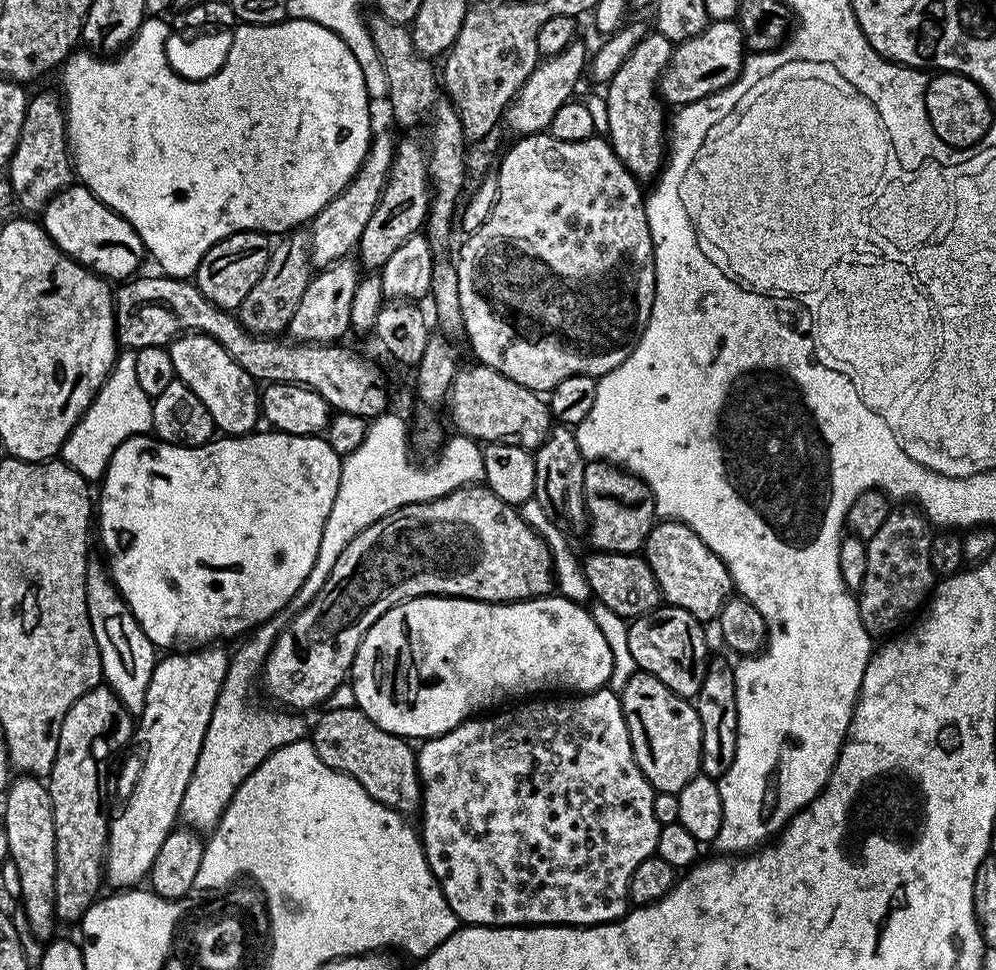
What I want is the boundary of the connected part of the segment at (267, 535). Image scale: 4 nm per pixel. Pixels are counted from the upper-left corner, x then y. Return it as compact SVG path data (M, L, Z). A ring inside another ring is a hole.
M253 430L246 436L221 435L197 448L167 444L165 440L157 440L148 434L131 436L126 442L122 442L122 446L118 446L118 450L114 450L110 458L108 469L99 485L100 492L98 488L100 544L104 547L106 567L116 583L116 589L123 594L134 618L138 618L142 630L157 648L199 650L215 645L223 636L236 636L239 632L251 633L252 629L288 606L290 598L298 594L298 586L306 582L306 574L310 574L318 558L322 530L326 526L326 518L330 518L330 506L334 506L334 498L338 494L342 457L320 434L295 436L275 430L260 431Z

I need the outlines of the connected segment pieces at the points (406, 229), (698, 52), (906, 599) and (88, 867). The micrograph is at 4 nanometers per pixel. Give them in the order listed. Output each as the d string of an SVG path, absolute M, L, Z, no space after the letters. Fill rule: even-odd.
M397 143L396 154L388 171L388 181L384 184L378 206L374 214L370 214L370 222L366 222L366 230L362 230L358 249L359 263L368 270L383 268L390 254L394 254L394 250L398 250L406 238L425 227L429 199L430 177L425 149L421 145L419 148L416 144Z
M736 20L711 21L702 34L694 34L694 38L686 38L673 47L670 62L660 76L658 95L668 106L698 102L733 84L744 69L745 59L744 35L739 23Z
M896 506L889 511L886 522L882 522L882 530L878 530L874 538L866 541L868 545L866 578L862 578L862 586L858 589L858 607L862 626L868 631L869 636L888 638L899 633L921 611L922 605L929 599L934 588L934 573L930 562L930 542L933 535L930 521L923 512L912 506Z
M101 686L99 688L92 688L86 694L82 694L82 698L78 698L74 702L74 706L70 706L70 710L66 714L66 718L62 722L62 730L58 738L58 754L54 758L54 766L52 767L50 775L47 777L46 785L50 798L53 802L53 816L54 816L54 830L57 832L57 878L56 878L56 893L54 894L54 906L56 907L57 921L64 922L64 920L72 920L72 922L79 922L86 914L86 910L90 910L90 906L96 903L98 897L101 895L100 883L105 883L106 877L104 874L104 858L108 846L108 825L110 823L109 813L104 813L104 796L100 793L100 787L104 784L104 779L107 778L108 764L107 760L134 736L134 716L133 713L128 712L122 706L122 702L115 696L111 688Z

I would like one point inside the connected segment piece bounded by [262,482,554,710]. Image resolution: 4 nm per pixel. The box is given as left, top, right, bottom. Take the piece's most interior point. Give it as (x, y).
(469, 543)

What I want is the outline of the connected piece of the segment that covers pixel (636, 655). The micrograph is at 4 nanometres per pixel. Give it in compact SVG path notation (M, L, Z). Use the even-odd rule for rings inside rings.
M661 606L628 624L629 648L637 669L654 674L658 682L666 682L674 694L695 698L700 693L710 663L705 625L681 608Z

